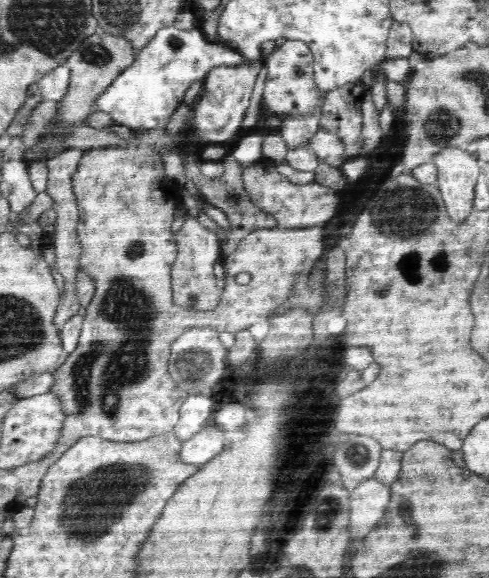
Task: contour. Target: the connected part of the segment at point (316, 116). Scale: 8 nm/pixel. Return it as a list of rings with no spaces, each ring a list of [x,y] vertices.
[[[322,104],[314,108],[306,116],[286,118],[281,124],[280,133],[286,141],[289,150],[303,147],[309,144],[310,138],[319,130]]]

